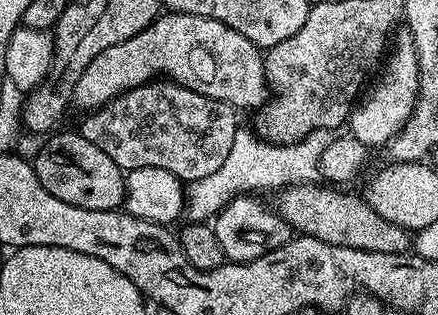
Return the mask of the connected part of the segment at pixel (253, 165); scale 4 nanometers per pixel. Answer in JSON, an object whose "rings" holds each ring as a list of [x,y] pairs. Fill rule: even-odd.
{"rings":[[[242,127],[239,128],[238,134],[236,135],[236,139],[232,139],[232,151],[228,151],[227,157],[224,158],[224,163],[220,163],[220,168],[216,171],[212,171],[212,175],[204,175],[204,179],[200,179],[199,181],[189,182],[188,185],[188,217],[190,213],[189,220],[194,223],[206,223],[211,219],[217,217],[218,213],[223,209],[225,205],[228,204],[232,200],[233,197],[237,197],[239,195],[249,194],[251,191],[258,191],[254,189],[274,189],[273,191],[281,191],[286,188],[288,185],[305,185],[307,183],[314,183],[319,180],[320,174],[318,172],[318,168],[320,167],[320,159],[324,155],[325,149],[328,148],[328,143],[332,143],[335,139],[336,133],[335,130],[332,129],[317,129],[316,131],[312,131],[308,136],[304,139],[300,139],[296,143],[292,143],[291,145],[273,145],[270,141],[265,141],[263,137],[258,136],[257,132],[251,131],[249,128]]]}

